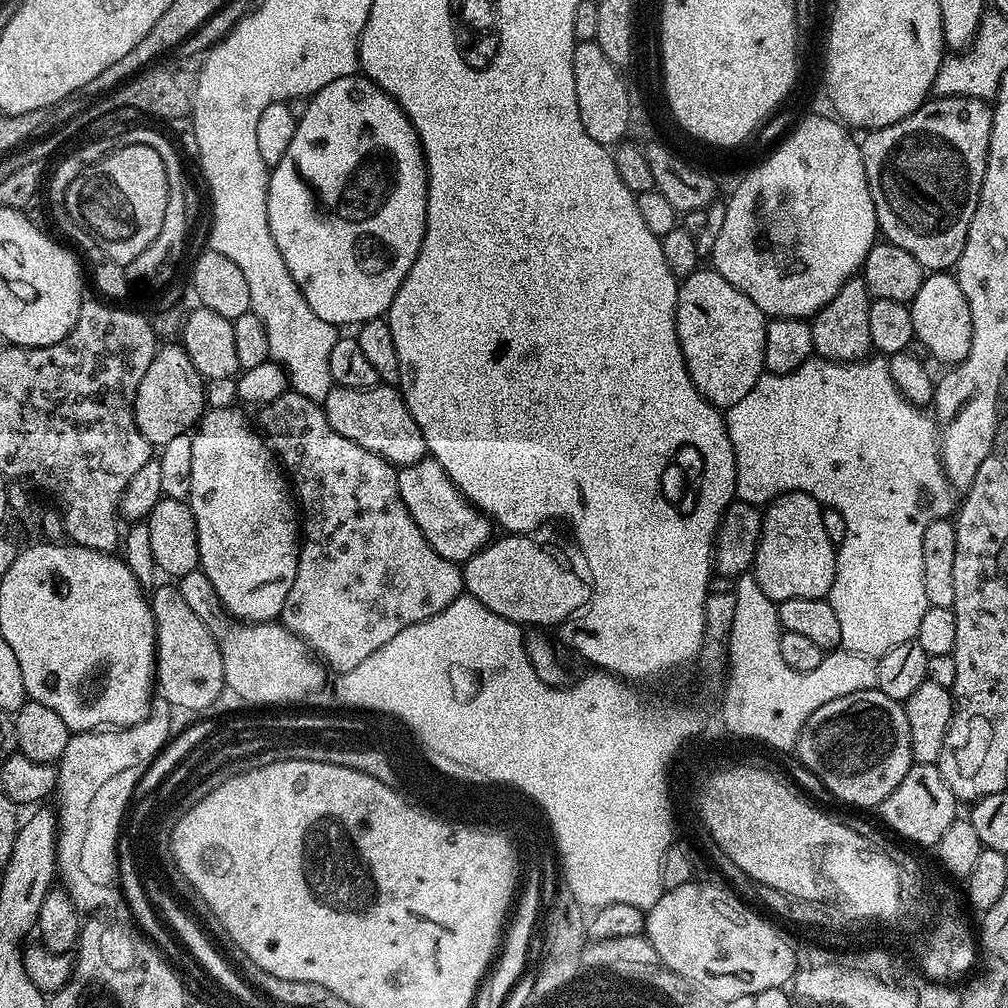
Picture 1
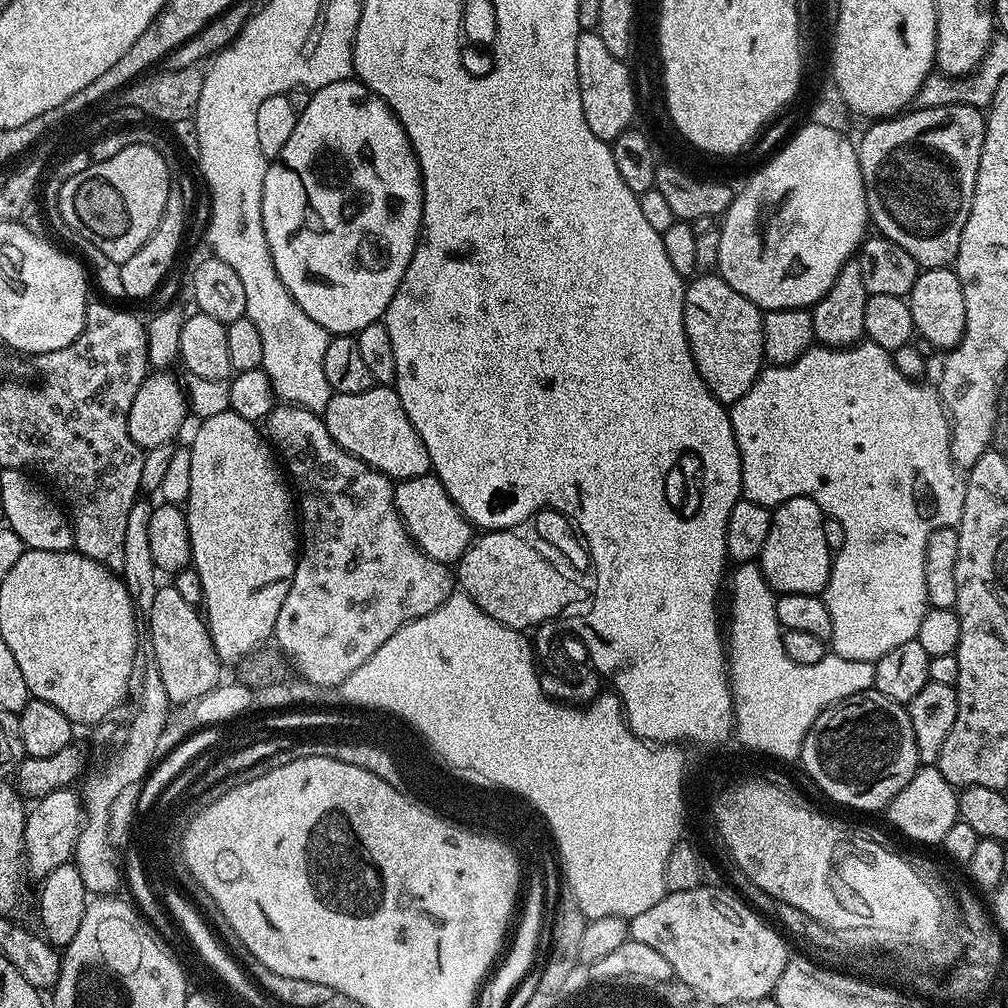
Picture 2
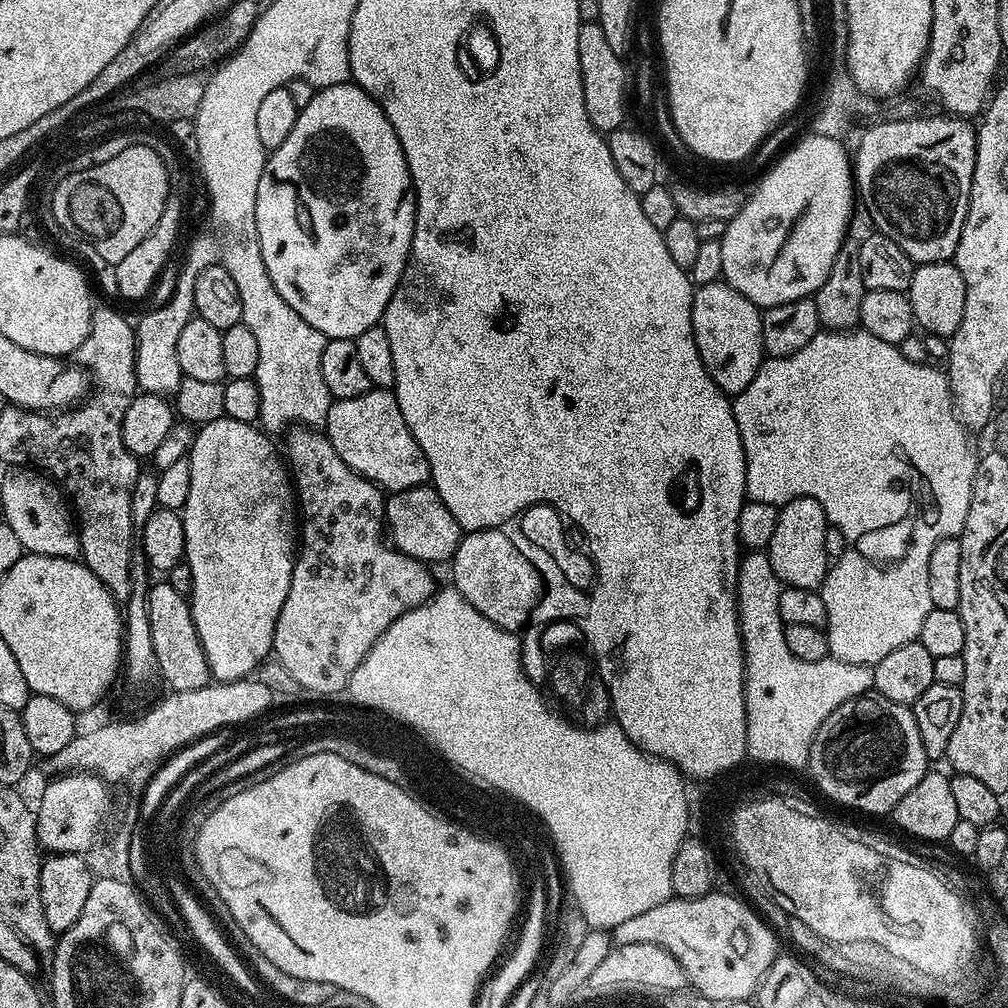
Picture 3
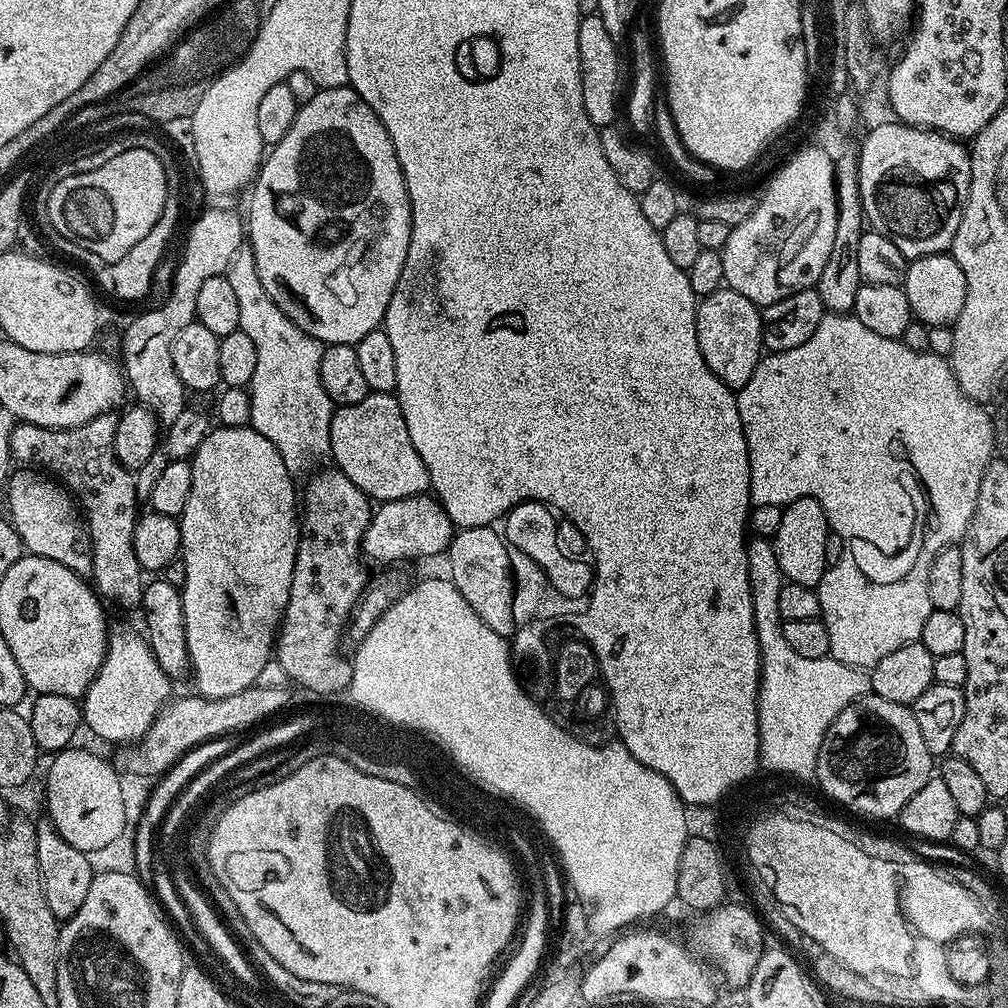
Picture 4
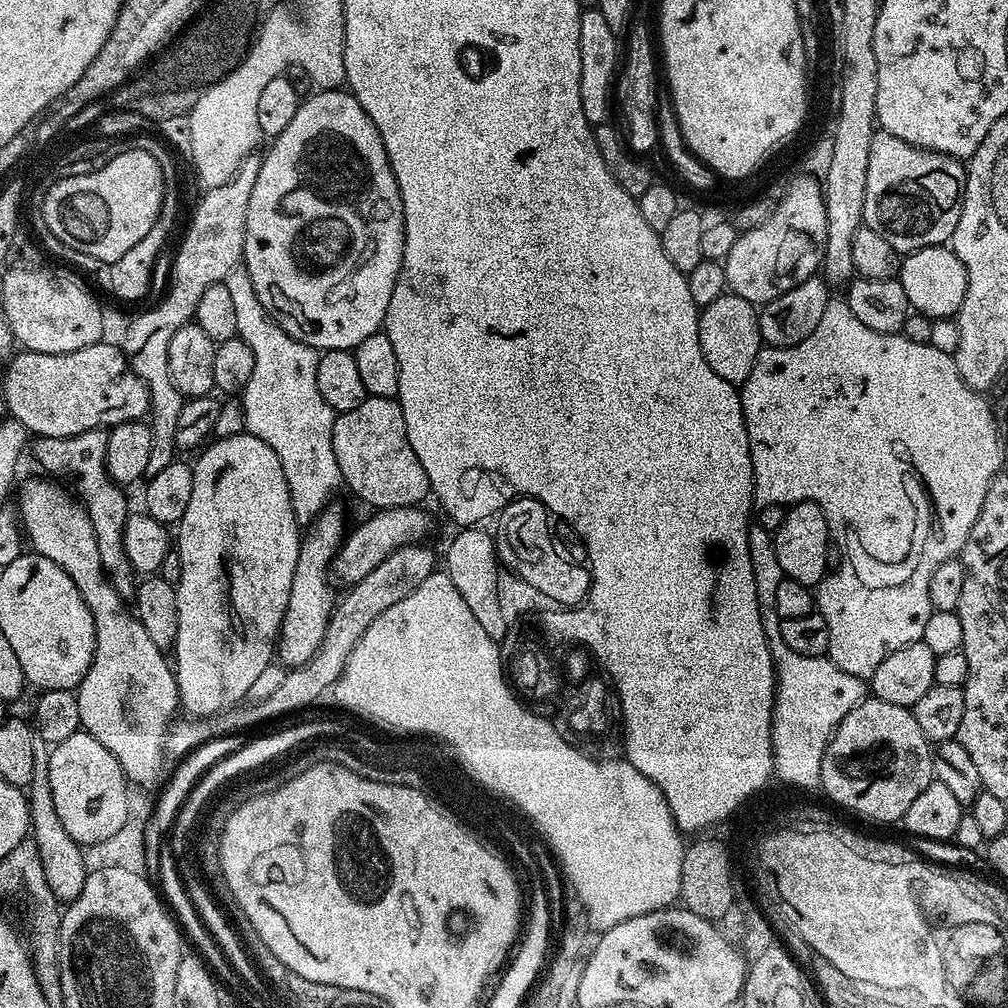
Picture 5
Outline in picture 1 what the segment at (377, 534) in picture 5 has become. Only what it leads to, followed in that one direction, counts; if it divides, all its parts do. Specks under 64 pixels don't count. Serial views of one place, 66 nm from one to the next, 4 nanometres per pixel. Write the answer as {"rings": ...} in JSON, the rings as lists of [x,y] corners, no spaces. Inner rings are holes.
{"rings":[[[425,458],[416,464],[405,464],[397,471],[396,477],[402,502],[406,502],[406,510],[410,510],[426,542],[430,542],[430,546],[434,546],[442,558],[457,562],[468,561],[493,539],[493,521],[458,491],[437,460]]]}

